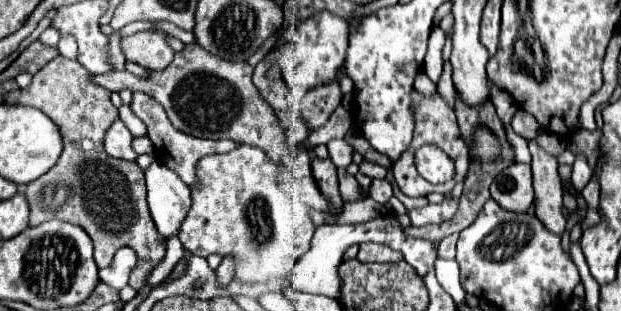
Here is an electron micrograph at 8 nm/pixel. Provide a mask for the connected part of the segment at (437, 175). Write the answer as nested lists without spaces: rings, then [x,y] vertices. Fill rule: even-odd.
[[[417,148],[415,150],[415,168],[431,184],[441,184],[453,178],[453,162],[439,148]]]

